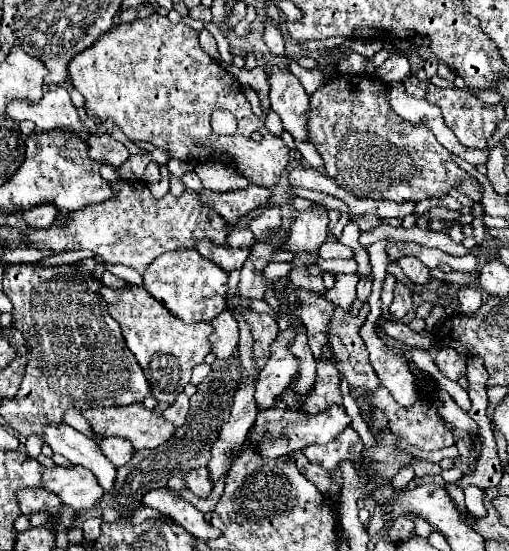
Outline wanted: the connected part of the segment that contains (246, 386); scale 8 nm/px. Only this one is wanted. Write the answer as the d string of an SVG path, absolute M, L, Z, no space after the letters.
M241 315L239 317L239 331L241 331L241 339L239 339L239 359L241 359L241 365L243 365L243 377L245 377L245 383L241 385L241 389L235 393L235 399L233 399L233 409L231 409L231 417L227 423L223 423L221 431L219 431L219 437L217 441L211 445L211 459L207 463L207 469L209 469L209 479L213 483L217 483L223 475L229 473L229 467L231 463L239 457L245 441L247 441L247 433L251 431L251 425L255 423L255 415L257 415L257 407L255 407L255 399L253 399L253 393L255 393L255 381L257 381L257 369L255 369L255 359L253 359L253 335L245 323L245 319Z

